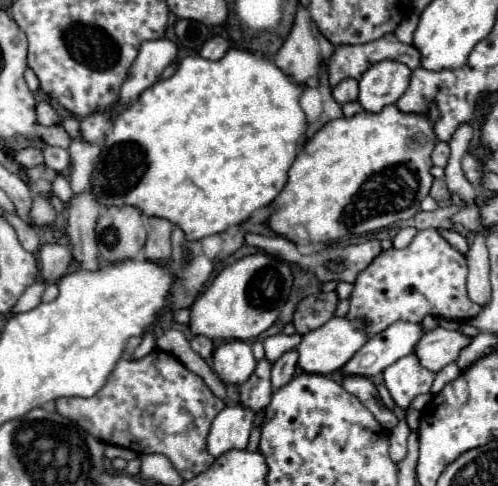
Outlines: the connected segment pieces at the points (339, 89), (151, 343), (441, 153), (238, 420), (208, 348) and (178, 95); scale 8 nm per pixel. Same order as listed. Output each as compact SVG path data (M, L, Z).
M346 78L342 80L334 90L332 90L332 96L334 100L342 106L346 102L354 102L358 98L358 82L352 80L352 78Z
M146 332L146 334L142 336L140 346L134 350L132 358L144 358L144 356L146 356L146 354L150 354L154 348L156 348L156 338L154 338L154 334L152 334L152 332Z
M438 142L436 146L434 146L434 152L432 152L432 162L436 164L436 166L446 166L446 160L448 160L448 154L450 154L450 148L448 148L448 144L446 142Z
M226 406L212 422L208 434L208 452L218 458L228 450L244 450L252 432L254 412L242 406Z
M194 336L194 338L190 340L190 346L192 346L192 350L194 350L196 354L200 354L204 360L208 360L208 358L212 356L214 342L212 342L210 338L206 338L206 336Z
M230 48L226 52L226 56L222 60L216 60L216 62L206 60L202 56L186 56L178 64L178 70L174 72L174 76L170 76L168 80L158 80L154 86L146 88L144 94L140 94L126 110L122 110L114 118L112 130L104 138L104 144L102 144L102 152L104 154L100 156L98 166L96 166L94 174L92 174L90 190L96 194L96 200L100 202L102 208L130 204L130 206L138 208L146 216L158 216L158 218L170 220L170 224L182 228L186 240L200 240L204 236L226 232L228 228L246 222L258 208L268 206L280 194L280 190L284 188L286 172L288 172L288 168L292 166L292 162L296 158L298 138L306 130L306 124L308 124L302 108L298 106L298 96L302 94L302 90L304 90L304 86L294 84L272 62L272 59L266 56L254 56L250 52L244 52L244 50L236 48Z

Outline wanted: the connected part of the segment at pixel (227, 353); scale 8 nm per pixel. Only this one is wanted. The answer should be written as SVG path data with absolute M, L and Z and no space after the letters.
M242 340L220 344L212 356L212 370L224 384L240 386L250 378L254 368L256 358L252 356L252 348L248 342Z

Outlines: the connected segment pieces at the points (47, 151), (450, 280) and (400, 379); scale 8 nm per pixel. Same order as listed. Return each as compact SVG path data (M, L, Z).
M46 146L44 148L44 164L56 172L62 172L70 164L70 156L64 148L56 146Z
M436 228L420 230L408 248L384 250L366 270L358 274L350 294L348 320L362 320L364 332L370 336L386 330L398 320L422 322L424 316L456 322L472 320L482 308L468 298L466 276L466 258L454 250L436 232Z
M414 354L400 358L384 370L384 384L394 398L396 406L408 410L412 400L420 394L428 394L434 382L434 372L420 366Z

